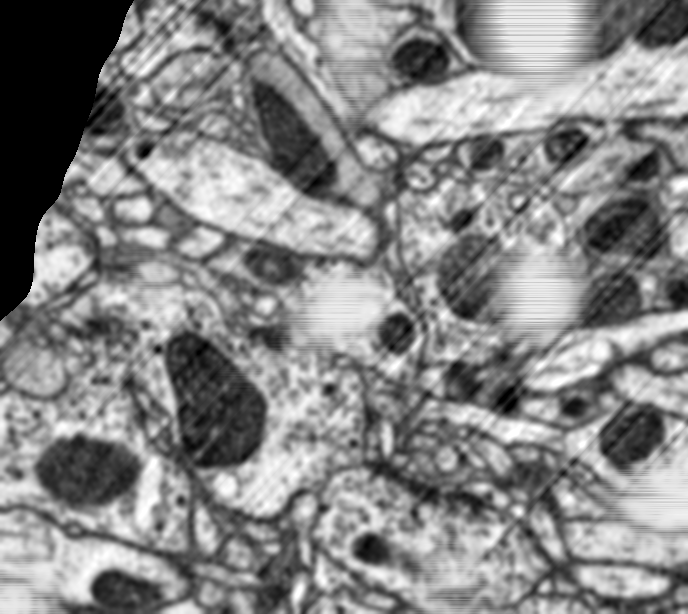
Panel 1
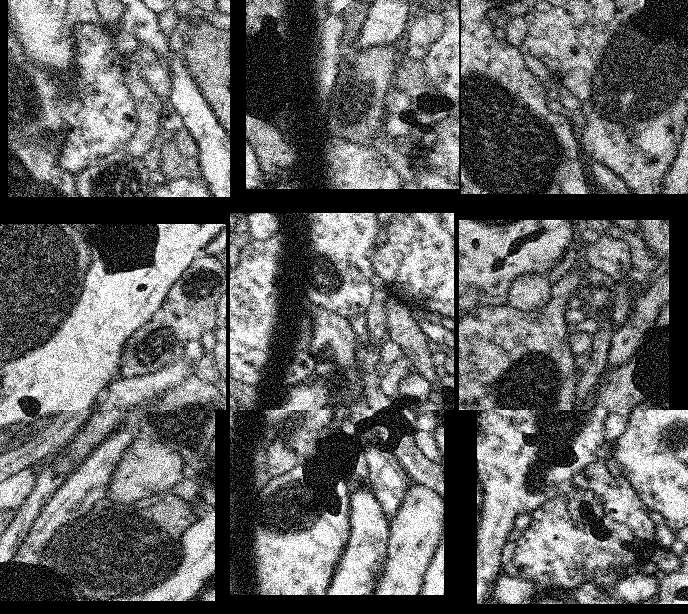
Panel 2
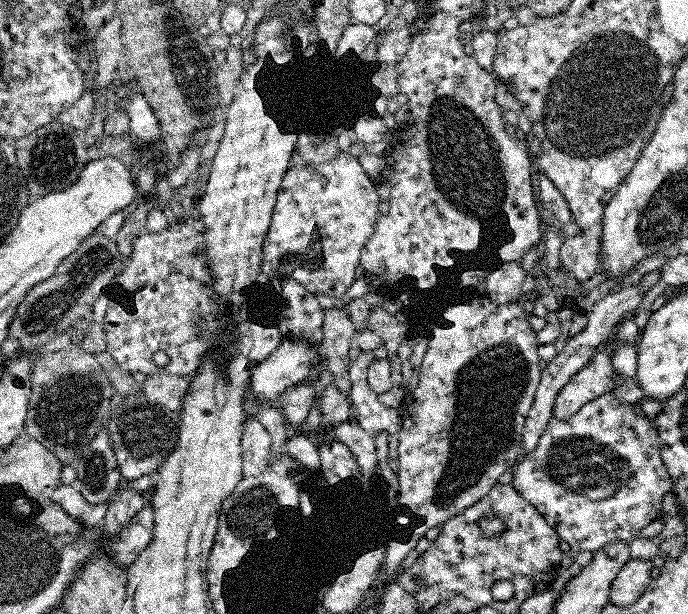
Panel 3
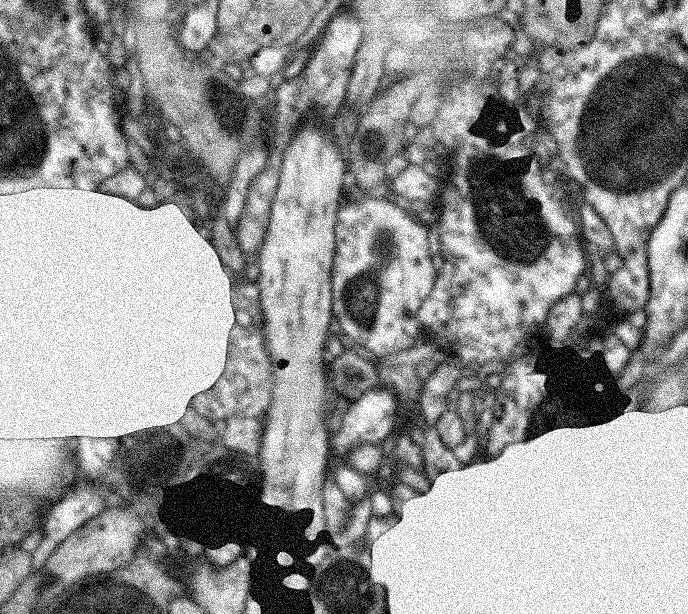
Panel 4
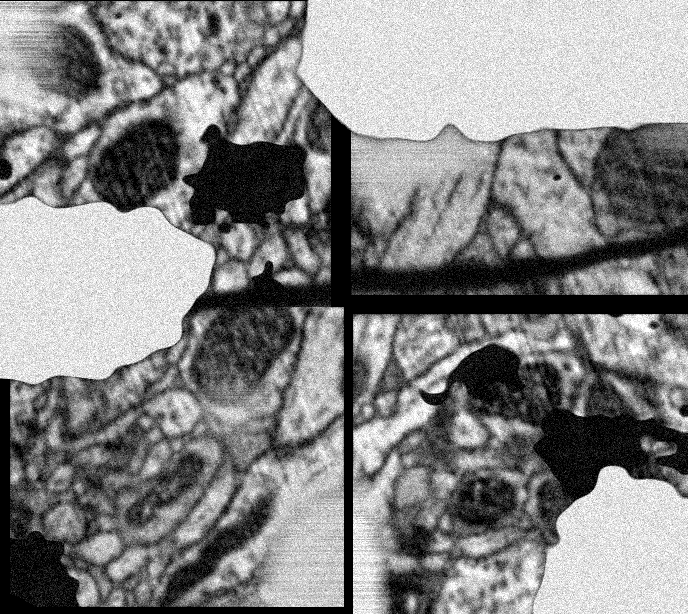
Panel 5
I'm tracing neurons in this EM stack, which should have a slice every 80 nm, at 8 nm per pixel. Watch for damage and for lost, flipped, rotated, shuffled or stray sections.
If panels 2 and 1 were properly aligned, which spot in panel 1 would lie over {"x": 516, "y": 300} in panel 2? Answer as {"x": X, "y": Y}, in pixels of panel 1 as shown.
{"x": 313, "y": 502}

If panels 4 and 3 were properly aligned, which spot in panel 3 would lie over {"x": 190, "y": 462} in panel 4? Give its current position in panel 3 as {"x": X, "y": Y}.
{"x": 106, "y": 406}

